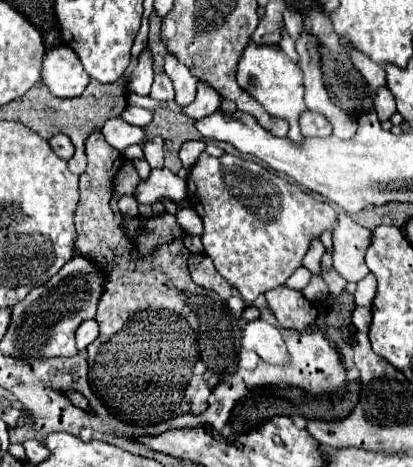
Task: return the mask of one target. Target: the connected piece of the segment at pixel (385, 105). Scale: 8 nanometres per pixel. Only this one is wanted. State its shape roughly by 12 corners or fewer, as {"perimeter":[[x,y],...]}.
{"perimeter":[[387,87],[375,91],[375,111],[381,121],[395,113],[395,99]]}

